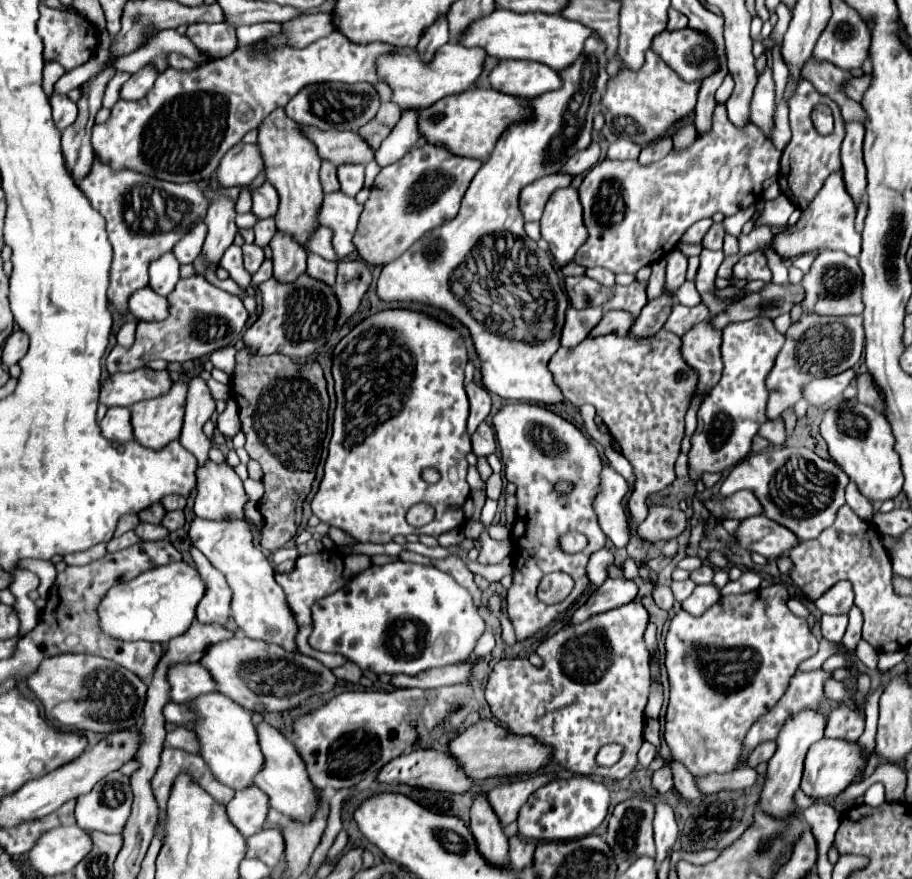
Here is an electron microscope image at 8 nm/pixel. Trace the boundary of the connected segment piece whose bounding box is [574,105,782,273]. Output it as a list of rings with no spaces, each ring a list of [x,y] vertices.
[[[716,105],[712,131],[696,137],[694,145],[686,151],[670,151],[662,161],[646,167],[642,167],[638,161],[598,161],[578,187],[588,239],[580,251],[576,251],[574,261],[582,267],[604,267],[614,273],[636,273],[644,265],[652,265],[676,249],[680,237],[692,223],[712,217],[716,211],[730,217],[754,205],[760,199],[764,179],[780,171],[780,155],[782,153],[762,135],[754,123],[738,129],[728,121],[726,107]]]

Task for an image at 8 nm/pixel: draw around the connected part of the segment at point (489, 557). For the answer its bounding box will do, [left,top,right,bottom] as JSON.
[478,533,512,565]

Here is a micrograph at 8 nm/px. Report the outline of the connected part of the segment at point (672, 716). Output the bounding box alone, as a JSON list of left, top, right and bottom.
[664,585,818,777]

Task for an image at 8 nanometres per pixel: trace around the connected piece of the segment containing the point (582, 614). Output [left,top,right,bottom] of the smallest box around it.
[568,579,638,625]

